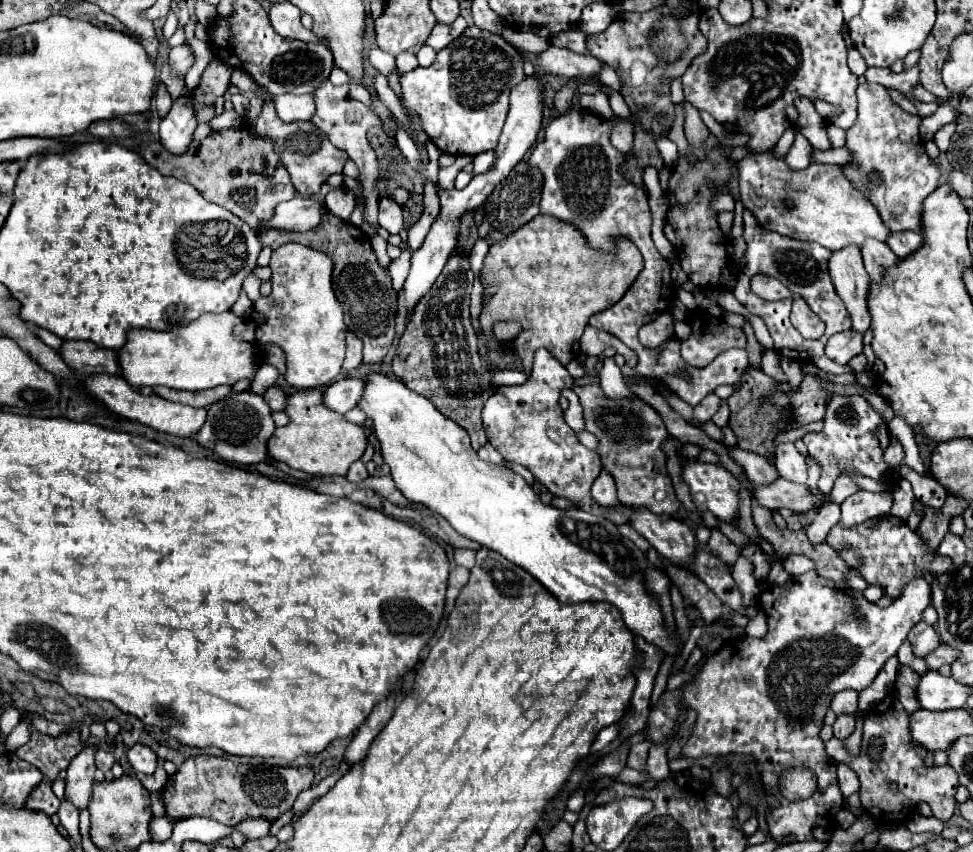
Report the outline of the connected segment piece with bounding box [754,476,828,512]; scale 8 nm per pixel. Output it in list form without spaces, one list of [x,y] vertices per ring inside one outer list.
[[[780,476],[780,480],[776,480],[776,484],[766,484],[766,486],[754,486],[754,500],[770,510],[778,510],[778,508],[790,508],[796,512],[804,512],[804,510],[812,510],[812,508],[820,508],[824,506],[828,500],[818,500],[812,496],[812,492],[808,490],[808,486],[804,484],[796,484],[796,482],[788,482]]]

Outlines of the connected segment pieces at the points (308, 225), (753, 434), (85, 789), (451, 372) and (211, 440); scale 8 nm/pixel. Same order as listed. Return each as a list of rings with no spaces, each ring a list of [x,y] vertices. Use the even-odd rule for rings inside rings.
[[[294,196],[288,202],[280,202],[274,208],[274,214],[270,220],[266,220],[262,226],[264,228],[280,228],[288,232],[306,232],[312,230],[324,212],[322,202],[316,198],[306,198],[306,196]]]
[[[748,366],[744,370],[744,376],[740,378],[740,388],[734,390],[734,394],[728,398],[730,404],[730,428],[736,434],[738,446],[748,452],[756,452],[760,456],[772,456],[774,454],[774,438],[778,434],[778,428],[784,426],[784,422],[790,418],[790,404],[784,392],[772,394],[774,390],[774,378],[766,376],[762,370],[754,370]]]
[[[86,744],[82,752],[72,760],[68,766],[68,776],[66,776],[66,798],[76,806],[76,808],[86,808],[90,798],[92,798],[92,782],[94,782],[94,752],[98,746]]]
[[[460,250],[452,252],[436,284],[428,290],[428,296],[410,312],[392,360],[392,372],[410,390],[428,398],[444,416],[466,428],[472,438],[472,448],[478,450],[488,442],[482,428],[482,406],[498,388],[492,386],[494,370],[484,368],[478,354],[478,336],[470,318],[472,284],[470,254],[462,254]]]
[[[246,390],[240,394],[228,394],[224,400],[212,404],[204,426],[192,438],[200,446],[212,450],[212,454],[216,454],[216,458],[220,460],[238,464],[256,464],[268,458],[266,442],[272,436],[274,428],[276,424],[272,420],[272,410],[264,402],[264,398]]]

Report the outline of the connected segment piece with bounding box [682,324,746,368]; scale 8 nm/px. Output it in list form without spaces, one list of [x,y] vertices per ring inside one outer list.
[[[724,324],[724,334],[692,334],[682,342],[682,358],[690,366],[706,366],[720,352],[728,348],[746,348],[746,336],[742,330]]]

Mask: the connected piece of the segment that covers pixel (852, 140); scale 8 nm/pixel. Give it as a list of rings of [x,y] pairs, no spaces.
[[[858,86],[858,118],[854,126],[848,128],[846,138],[846,148],[854,158],[850,164],[842,166],[842,172],[854,188],[864,192],[892,232],[920,232],[922,200],[938,186],[940,180],[936,164],[924,152],[918,126],[920,116],[908,114],[894,104],[884,86]]]

